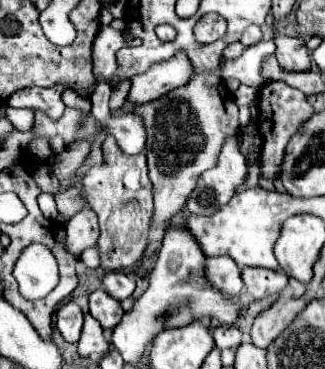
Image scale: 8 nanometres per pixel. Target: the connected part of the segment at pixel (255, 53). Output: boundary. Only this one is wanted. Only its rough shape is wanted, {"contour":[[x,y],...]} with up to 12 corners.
{"contour":[[273,41],[247,47],[239,59],[225,59],[221,77],[259,89],[261,63]]}

